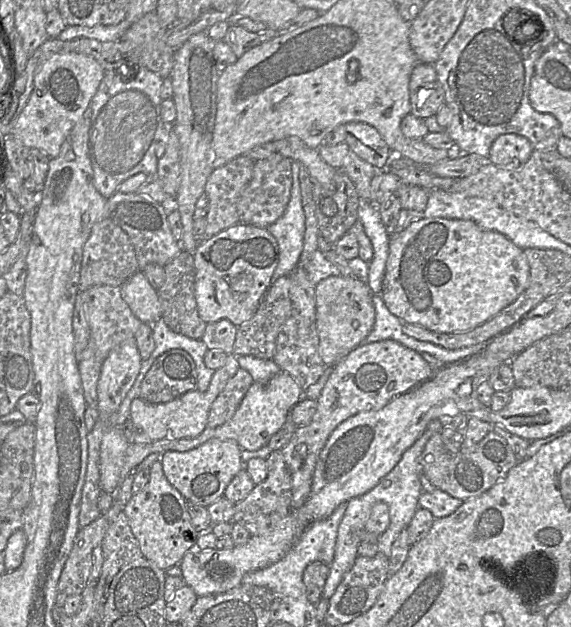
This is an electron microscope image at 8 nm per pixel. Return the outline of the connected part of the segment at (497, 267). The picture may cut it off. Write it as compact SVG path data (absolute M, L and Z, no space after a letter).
M419 218L407 228L389 236L389 254L383 282L381 297L389 311L397 316L404 324L414 324L439 333L455 333L472 330L487 322L503 309L512 304L528 287L530 269L523 249L517 247L504 235L479 227L471 220L445 218Z

